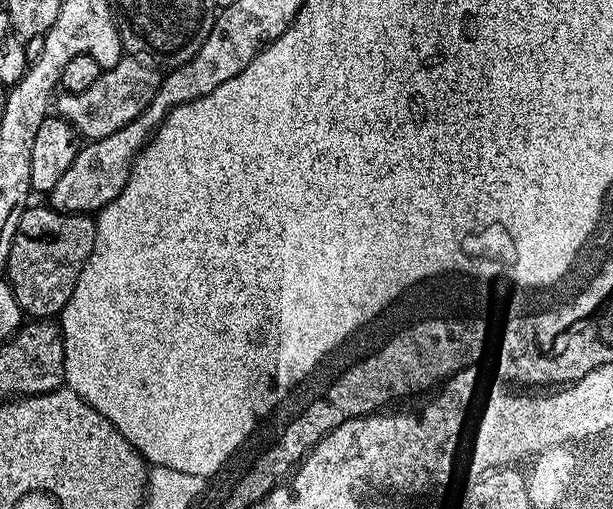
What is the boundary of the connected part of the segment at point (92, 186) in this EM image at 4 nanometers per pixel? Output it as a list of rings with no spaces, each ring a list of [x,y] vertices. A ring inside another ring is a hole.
[[[158,86],[154,98],[138,118],[104,139],[89,141],[86,147],[83,145],[77,151],[70,169],[62,174],[61,181],[48,194],[51,207],[59,212],[86,214],[98,212],[111,201],[116,200],[124,192],[134,172],[137,152],[149,143],[144,132],[154,134],[154,131],[148,128],[148,124],[152,124],[156,116],[167,119],[169,113],[164,108],[164,104],[171,104],[175,108],[172,100],[168,100],[168,88]]]

